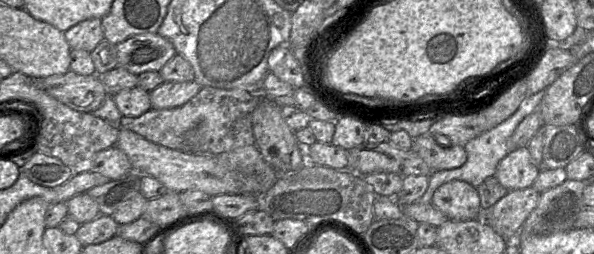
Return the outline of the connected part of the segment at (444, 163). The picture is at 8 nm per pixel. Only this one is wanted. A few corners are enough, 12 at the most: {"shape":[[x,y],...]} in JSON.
{"shape":[[428,133],[412,149],[432,171],[458,168],[464,146],[439,146]]}

